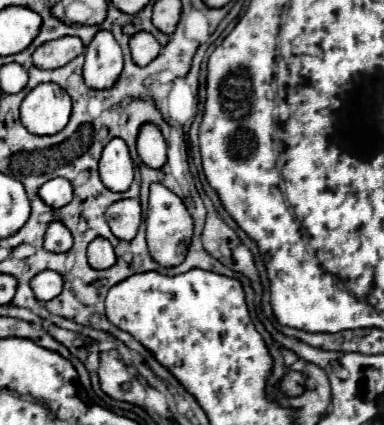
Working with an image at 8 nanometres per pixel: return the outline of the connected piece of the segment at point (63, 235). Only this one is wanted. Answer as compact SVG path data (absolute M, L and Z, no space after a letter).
M54 221L48 225L44 235L44 249L52 253L66 253L72 247L72 233L66 229L64 223Z

